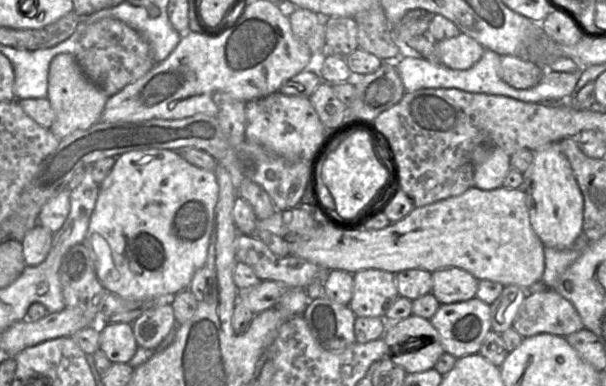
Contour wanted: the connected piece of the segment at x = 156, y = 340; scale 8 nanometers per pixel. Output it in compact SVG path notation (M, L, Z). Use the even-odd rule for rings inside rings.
M167 304L149 309L132 325L135 339L140 347L156 348L177 325L173 306Z

